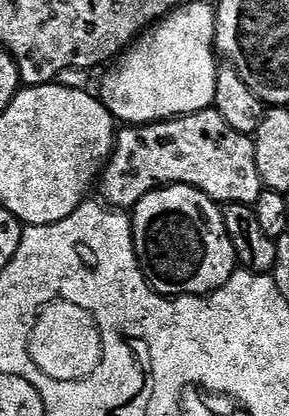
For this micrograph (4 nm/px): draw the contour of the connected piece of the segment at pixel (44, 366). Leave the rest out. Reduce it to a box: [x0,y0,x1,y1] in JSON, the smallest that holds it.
[26,300,104,383]

